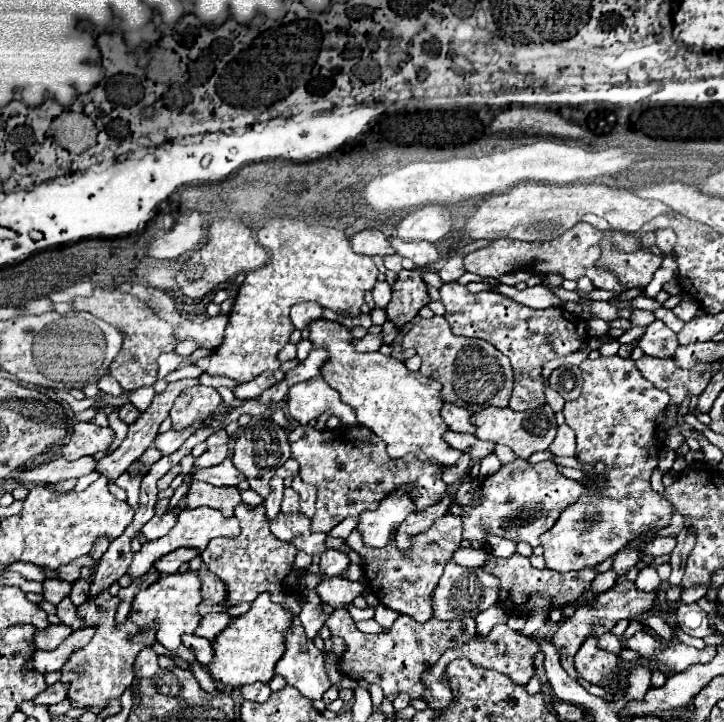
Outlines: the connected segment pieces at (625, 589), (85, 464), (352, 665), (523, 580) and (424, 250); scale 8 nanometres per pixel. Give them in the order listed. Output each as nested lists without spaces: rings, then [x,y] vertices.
[[[618,576],[616,584],[614,584],[608,592],[598,594],[598,596],[594,596],[592,600],[588,600],[588,604],[580,606],[580,608],[574,612],[574,616],[568,618],[568,620],[558,628],[558,632],[554,634],[554,638],[550,640],[550,642],[556,646],[558,654],[560,654],[560,664],[562,664],[562,668],[576,680],[576,678],[578,678],[578,672],[576,672],[572,660],[574,660],[574,654],[576,654],[576,650],[580,648],[580,644],[584,644],[586,636],[592,636],[592,632],[595,632],[595,636],[600,637],[604,633],[611,631],[620,620],[632,620],[632,618],[636,618],[636,616],[646,614],[648,610],[652,610],[654,600],[656,600],[656,594],[654,594],[654,592],[640,592],[640,590],[634,586],[634,582],[630,582],[626,576]]]
[[[84,456],[80,460],[68,462],[64,458],[56,458],[48,464],[40,464],[36,468],[24,470],[16,474],[16,482],[22,484],[50,484],[50,482],[60,482],[60,480],[68,480],[68,478],[80,478],[84,474],[94,472],[94,464],[96,460],[90,456]]]
[[[338,608],[326,620],[326,626],[330,628],[332,636],[340,636],[346,642],[346,652],[338,662],[342,674],[346,674],[352,680],[378,684],[388,700],[394,700],[400,692],[406,692],[410,698],[420,698],[424,692],[420,674],[426,668],[430,668],[448,648],[456,648],[476,636],[476,622],[470,616],[462,620],[448,620],[448,622],[432,618],[426,624],[418,624],[410,616],[398,616],[386,632],[362,634],[354,626],[350,614],[344,608]]]
[[[490,554],[488,564],[484,566],[484,572],[494,574],[500,580],[500,602],[526,602],[526,612],[530,610],[552,610],[552,608],[564,608],[580,598],[584,590],[590,588],[592,580],[596,578],[594,568],[584,568],[578,572],[554,572],[554,570],[536,570],[526,556],[514,554],[510,558],[496,558]]]
[[[394,236],[390,240],[392,248],[396,250],[396,254],[400,254],[402,258],[410,258],[416,266],[432,266],[440,260],[438,256],[438,250],[434,248],[434,244],[430,242],[418,242],[418,240],[412,240],[412,242],[404,242],[400,240],[398,236]]]

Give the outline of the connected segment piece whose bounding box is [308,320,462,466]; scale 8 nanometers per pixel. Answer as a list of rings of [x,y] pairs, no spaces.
[[[316,320],[308,326],[312,348],[326,348],[328,360],[320,368],[326,384],[340,392],[344,404],[352,406],[358,416],[358,424],[372,430],[388,446],[388,456],[402,458],[416,454],[418,458],[438,460],[442,466],[454,464],[462,454],[446,444],[442,438],[446,424],[440,416],[440,384],[420,372],[408,372],[404,362],[384,356],[380,352],[360,354],[354,350],[352,334],[330,320]]]

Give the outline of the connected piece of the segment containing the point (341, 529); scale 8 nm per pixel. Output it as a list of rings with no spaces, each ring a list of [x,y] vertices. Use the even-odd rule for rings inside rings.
[[[358,516],[346,518],[346,520],[342,520],[336,528],[332,528],[330,536],[338,536],[338,538],[344,538],[344,540],[346,540],[346,536],[348,536],[356,526],[358,526]]]

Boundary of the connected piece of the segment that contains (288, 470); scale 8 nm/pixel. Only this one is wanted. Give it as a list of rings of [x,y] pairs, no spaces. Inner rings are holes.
[[[289,458],[278,470],[276,470],[275,474],[283,479],[287,477],[293,477],[295,473],[299,471],[299,464],[296,460]]]

